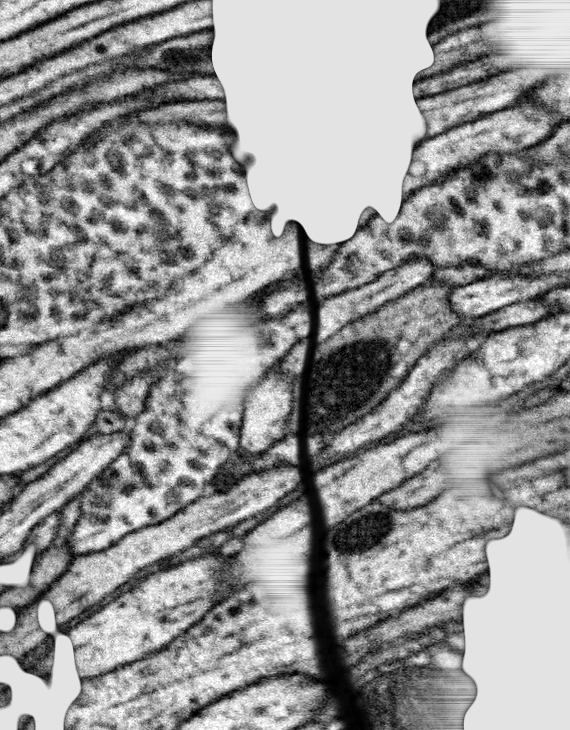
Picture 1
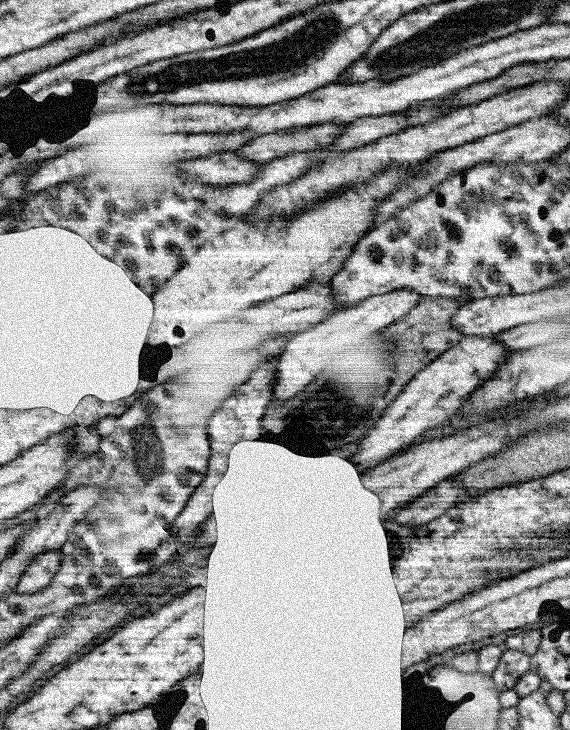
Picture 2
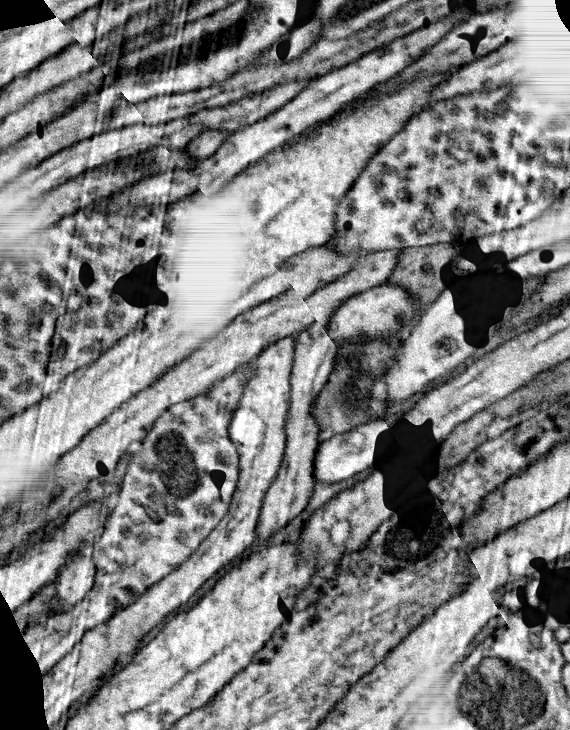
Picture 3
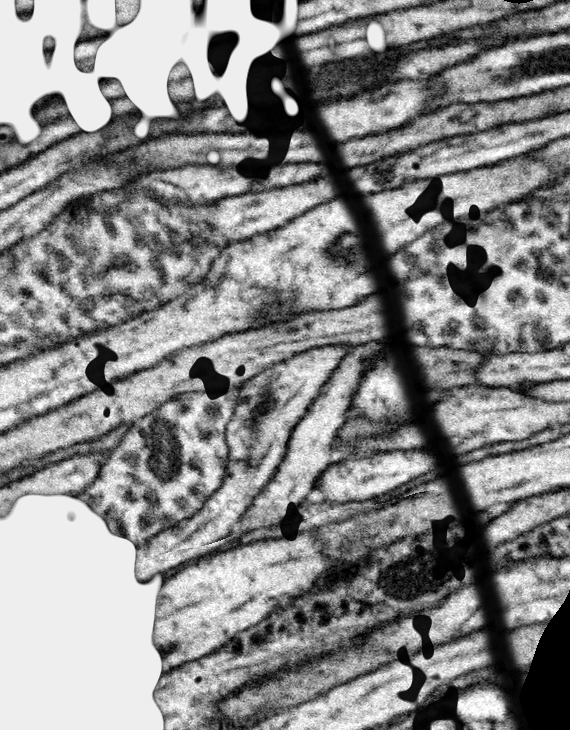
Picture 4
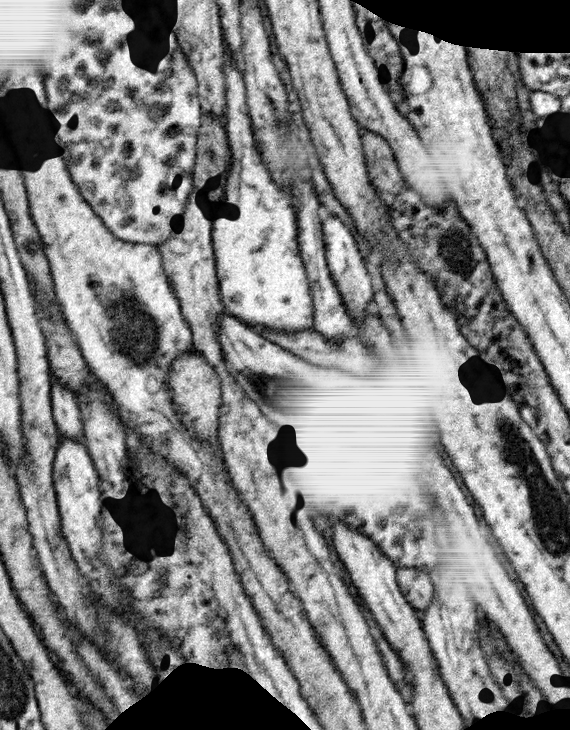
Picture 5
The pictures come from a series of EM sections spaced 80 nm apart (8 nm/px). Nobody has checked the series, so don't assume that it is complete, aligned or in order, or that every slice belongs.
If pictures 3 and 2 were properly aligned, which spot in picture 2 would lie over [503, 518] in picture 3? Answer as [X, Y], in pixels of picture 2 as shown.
[470, 579]

